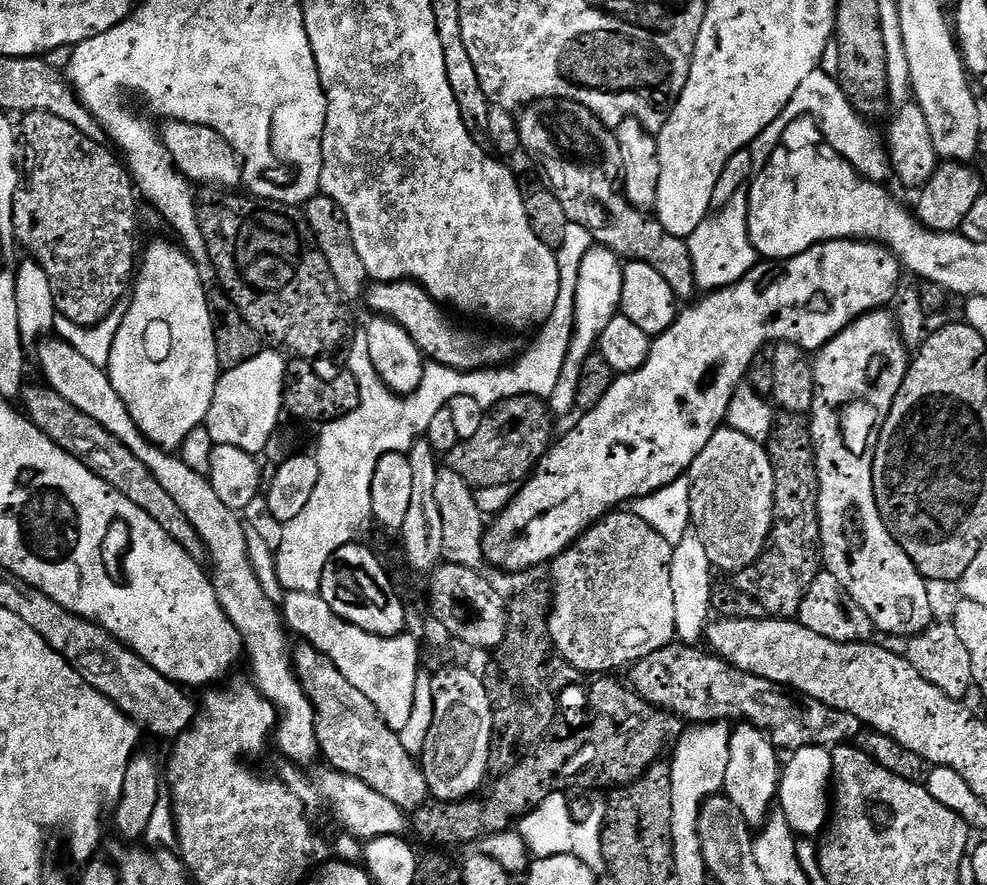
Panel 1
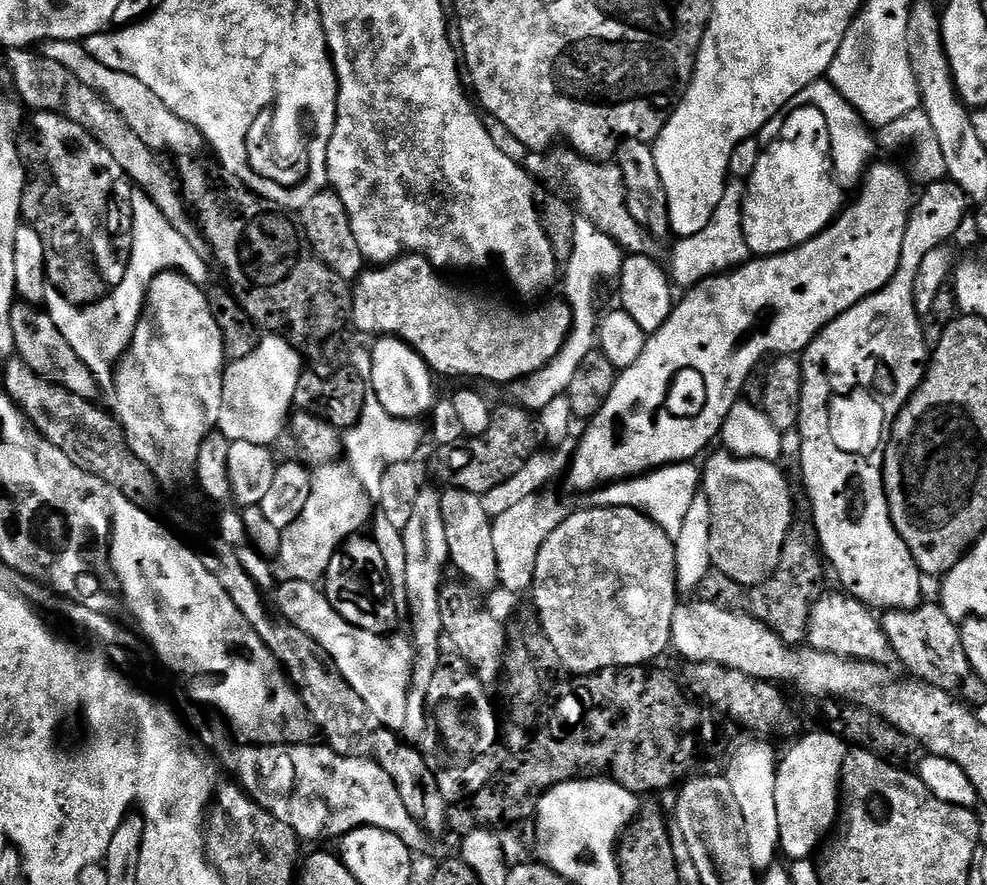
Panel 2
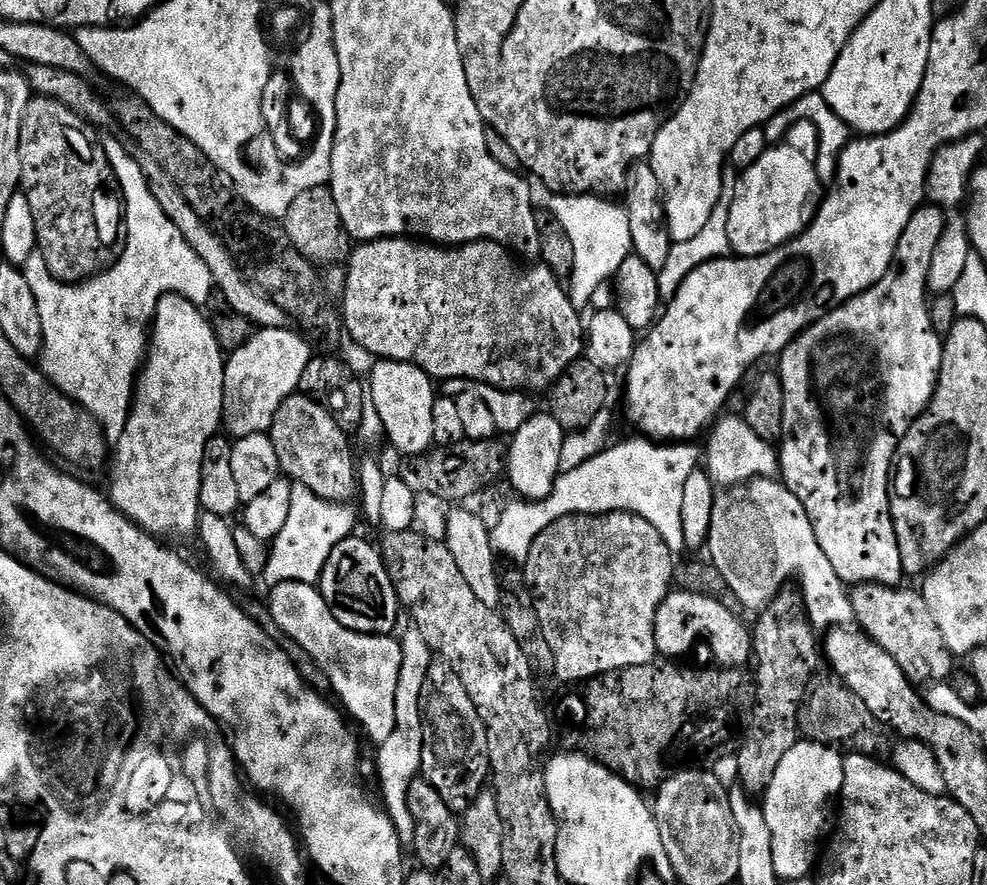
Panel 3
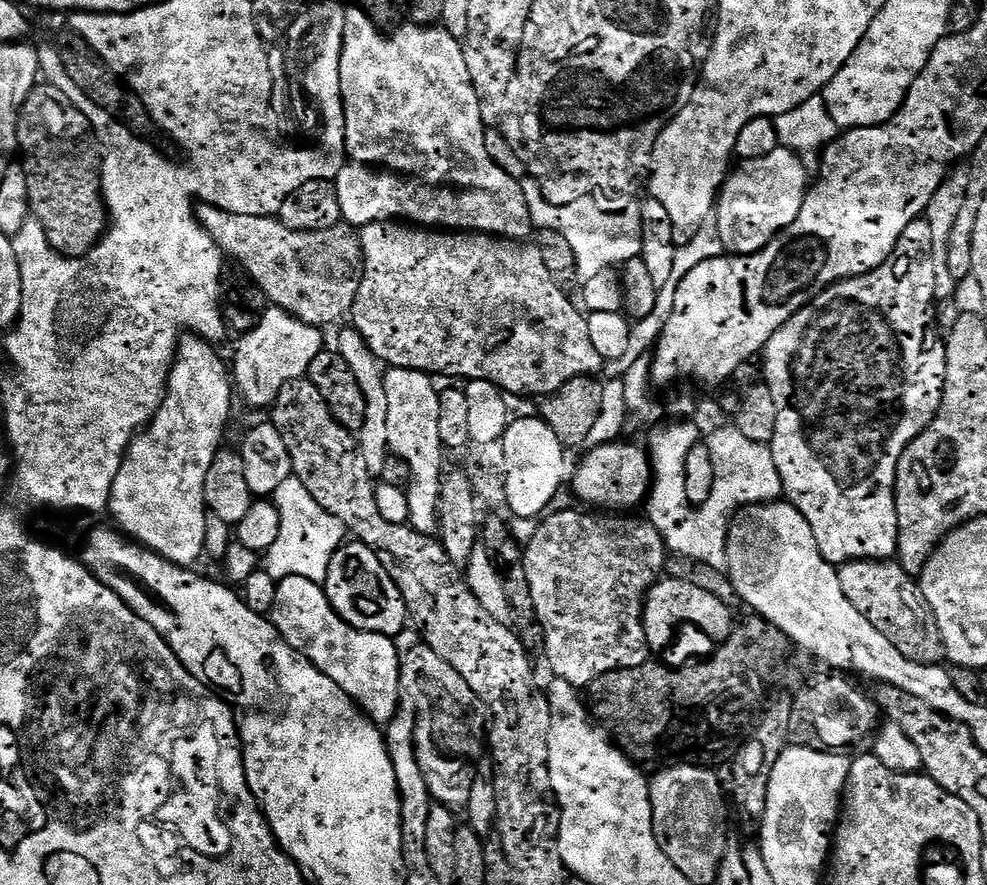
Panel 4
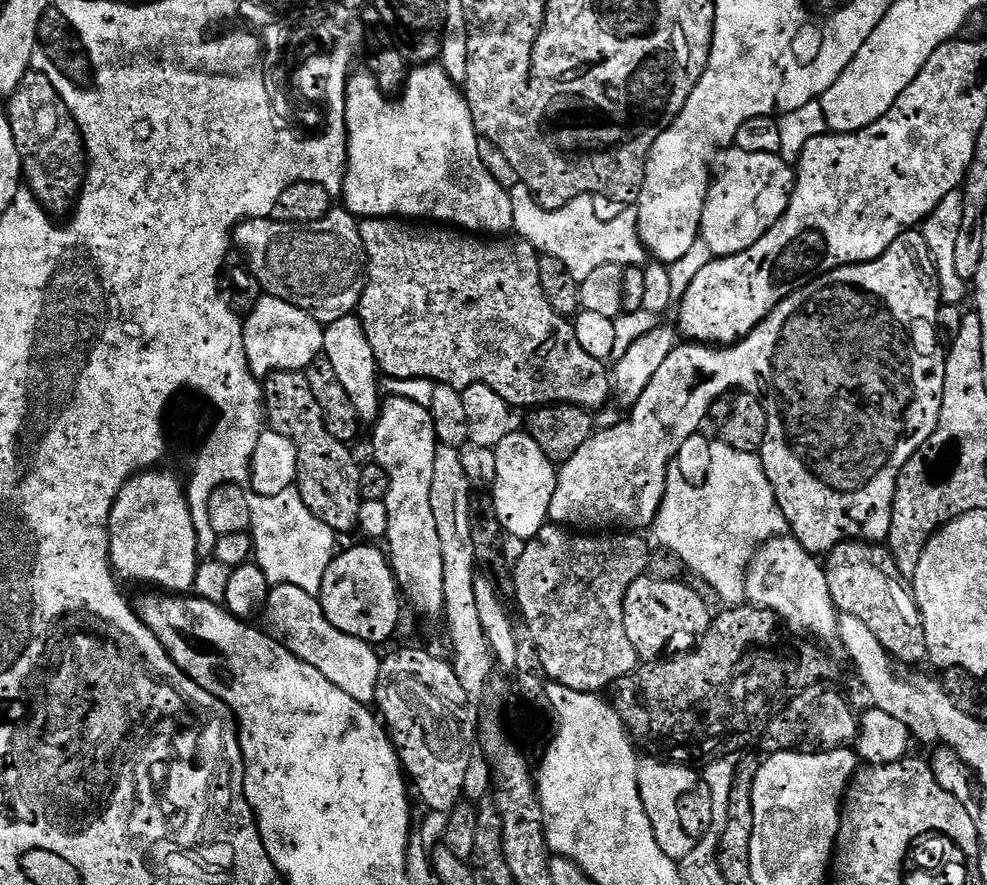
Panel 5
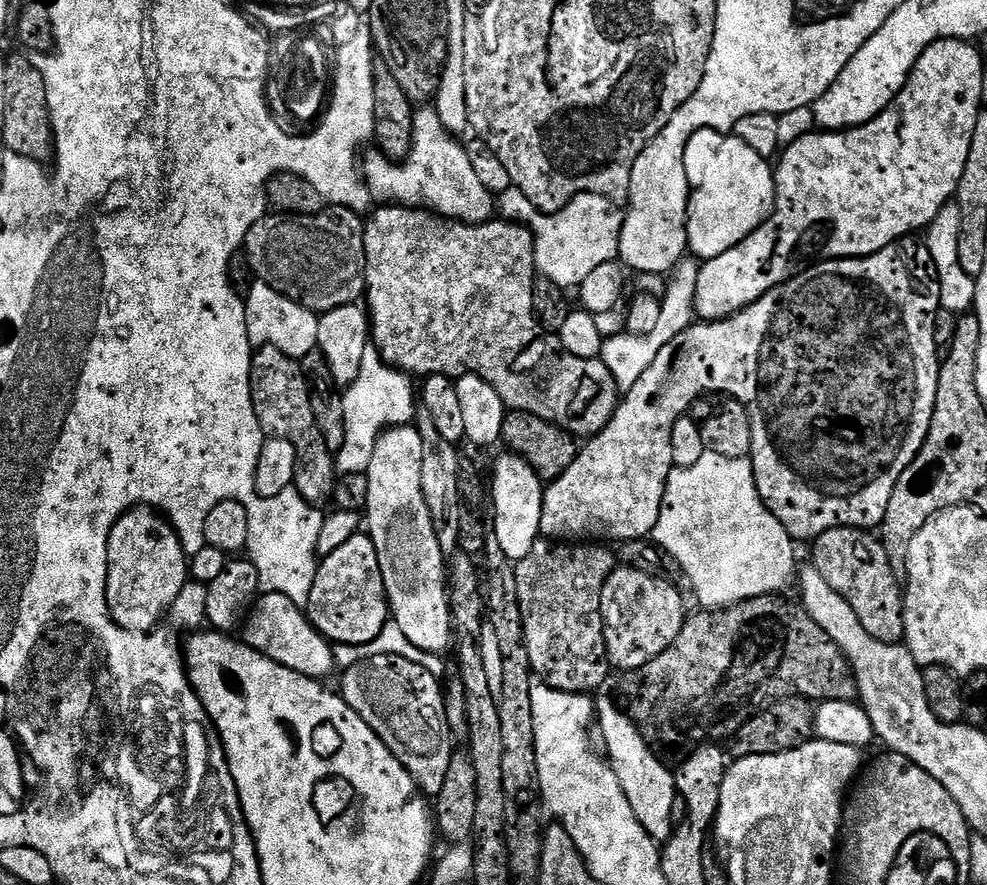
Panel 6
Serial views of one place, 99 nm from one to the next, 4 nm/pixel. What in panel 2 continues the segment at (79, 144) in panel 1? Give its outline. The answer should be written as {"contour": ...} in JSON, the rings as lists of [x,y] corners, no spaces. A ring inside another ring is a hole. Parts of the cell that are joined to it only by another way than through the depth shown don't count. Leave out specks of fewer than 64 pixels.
{"contour":[[[32,112],[29,117],[29,120],[27,117],[26,127],[22,132],[22,139],[19,141],[20,155],[24,157],[24,167],[28,173],[28,181],[24,183],[24,197],[20,207],[23,219],[31,224],[34,230],[38,230],[38,234],[42,238],[42,246],[46,250],[44,275],[47,283],[58,289],[71,304],[81,306],[94,304],[103,296],[108,296],[114,291],[118,282],[122,282],[128,269],[128,259],[132,253],[132,193],[134,185],[122,170],[122,166],[118,166],[118,162],[114,162],[114,157],[107,150],[102,150],[102,146],[89,132],[82,130],[82,126],[78,126],[64,116],[59,116],[53,112]]]}

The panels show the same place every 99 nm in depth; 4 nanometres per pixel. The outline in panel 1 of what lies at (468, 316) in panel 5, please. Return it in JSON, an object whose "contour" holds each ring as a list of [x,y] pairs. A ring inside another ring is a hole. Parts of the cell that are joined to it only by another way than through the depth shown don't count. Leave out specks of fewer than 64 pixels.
{"contour":[[[376,282],[367,289],[367,300],[372,314],[394,321],[416,343],[420,355],[431,363],[444,364],[446,367],[467,373],[479,369],[491,369],[493,366],[504,366],[513,359],[514,353],[512,354],[510,345],[499,344],[496,340],[483,340],[480,336],[471,336],[470,333],[455,328],[448,321],[447,314],[443,312],[445,309],[419,285],[411,282],[395,284]]]}

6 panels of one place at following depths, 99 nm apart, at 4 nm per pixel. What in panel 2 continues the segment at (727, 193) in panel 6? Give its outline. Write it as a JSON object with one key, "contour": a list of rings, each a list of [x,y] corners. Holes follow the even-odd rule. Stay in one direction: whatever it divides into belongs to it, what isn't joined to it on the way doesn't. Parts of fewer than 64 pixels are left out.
{"contour":[[[809,106],[806,108],[798,108],[787,113],[788,121],[780,128],[781,140],[776,140],[772,145],[765,147],[758,158],[758,166],[754,166],[754,174],[750,174],[746,178],[748,189],[745,190],[744,196],[742,192],[742,203],[738,210],[742,214],[742,230],[744,237],[748,243],[748,251],[753,257],[763,258],[766,256],[781,256],[784,252],[789,252],[791,248],[797,248],[799,244],[805,244],[815,238],[819,232],[825,232],[829,224],[840,215],[845,207],[846,199],[844,200],[845,189],[842,187],[839,180],[834,175],[832,167],[832,143],[830,142],[830,126],[826,126],[826,118],[822,118],[820,113],[815,108]]]}

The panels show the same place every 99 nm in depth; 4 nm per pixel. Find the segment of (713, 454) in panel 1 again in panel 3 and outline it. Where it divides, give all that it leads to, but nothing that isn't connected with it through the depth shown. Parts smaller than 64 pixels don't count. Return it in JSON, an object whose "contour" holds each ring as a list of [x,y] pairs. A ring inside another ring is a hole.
{"contour":[[[757,478],[721,491],[710,518],[706,552],[711,564],[722,570],[722,578],[730,582],[730,590],[734,590],[745,609],[767,608],[787,585],[784,583],[797,576],[808,584],[802,595],[814,629],[831,630],[853,623],[849,589],[838,578],[834,566],[830,566],[830,558],[822,554],[802,502],[779,479]]]}

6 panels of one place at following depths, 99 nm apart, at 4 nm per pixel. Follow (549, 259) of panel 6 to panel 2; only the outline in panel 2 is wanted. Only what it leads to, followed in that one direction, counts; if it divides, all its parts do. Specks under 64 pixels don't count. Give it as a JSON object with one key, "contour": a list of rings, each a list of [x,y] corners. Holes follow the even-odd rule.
{"contour":[[[587,218],[577,219],[576,229],[574,230],[574,254],[570,254],[570,258],[566,262],[565,270],[562,272],[562,284],[564,280],[563,297],[565,303],[572,307],[572,332],[568,336],[567,341],[563,344],[562,350],[552,359],[542,370],[535,371],[534,374],[528,375],[520,381],[516,381],[510,386],[513,398],[521,407],[530,412],[539,412],[544,409],[558,396],[565,395],[570,386],[571,379],[574,378],[574,373],[578,370],[578,365],[586,358],[587,354],[595,351],[598,344],[599,317],[596,316],[596,283],[599,280],[604,280],[607,276],[612,278],[619,277],[620,265],[624,262],[625,253],[618,245],[607,236],[600,228],[596,227],[591,220]]]}

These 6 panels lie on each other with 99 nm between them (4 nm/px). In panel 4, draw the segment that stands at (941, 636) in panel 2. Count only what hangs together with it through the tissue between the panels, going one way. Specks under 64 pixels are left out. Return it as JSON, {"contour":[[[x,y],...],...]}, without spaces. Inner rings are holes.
{"contour":[[[852,560],[849,564],[839,565],[836,577],[850,606],[854,606],[854,610],[858,610],[858,614],[868,619],[878,631],[886,634],[886,638],[890,638],[890,642],[903,656],[919,664],[939,664],[945,659],[939,630],[920,594],[917,581],[905,573],[898,563],[887,560]]]}

